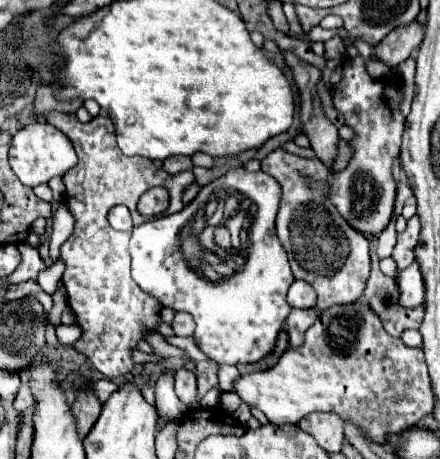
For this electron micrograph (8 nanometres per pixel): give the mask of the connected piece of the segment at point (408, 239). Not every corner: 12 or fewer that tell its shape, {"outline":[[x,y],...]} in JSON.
{"outline":[[411,217],[407,229],[397,235],[393,261],[395,281],[415,261],[413,249],[419,239],[419,219]]}

